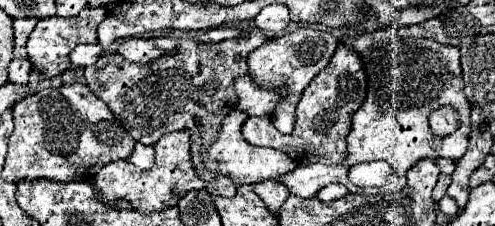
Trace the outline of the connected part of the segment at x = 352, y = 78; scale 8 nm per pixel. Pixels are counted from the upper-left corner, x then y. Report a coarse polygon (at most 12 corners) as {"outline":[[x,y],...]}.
{"outline":[[337,46],[303,90],[293,134],[248,117],[243,136],[293,162],[341,164],[367,80]]}

